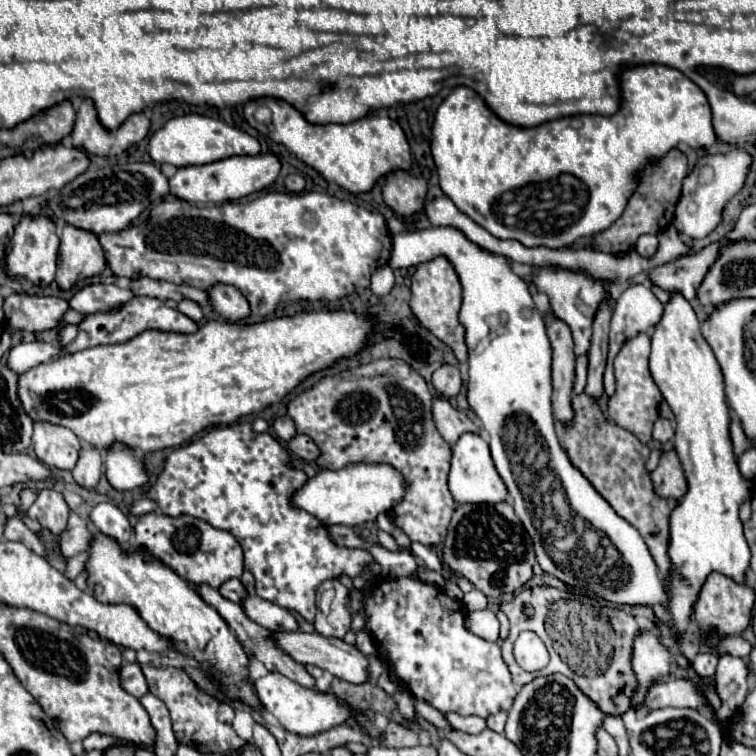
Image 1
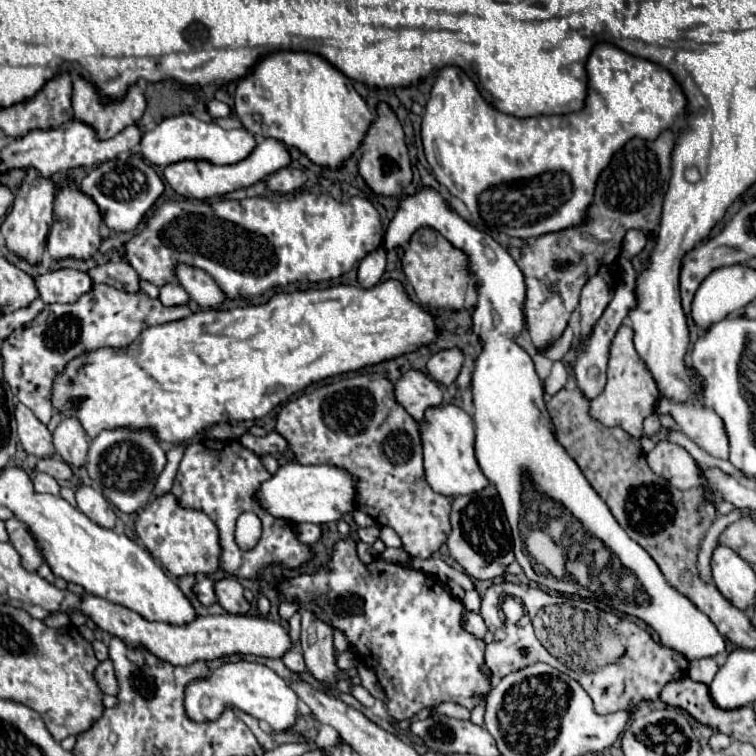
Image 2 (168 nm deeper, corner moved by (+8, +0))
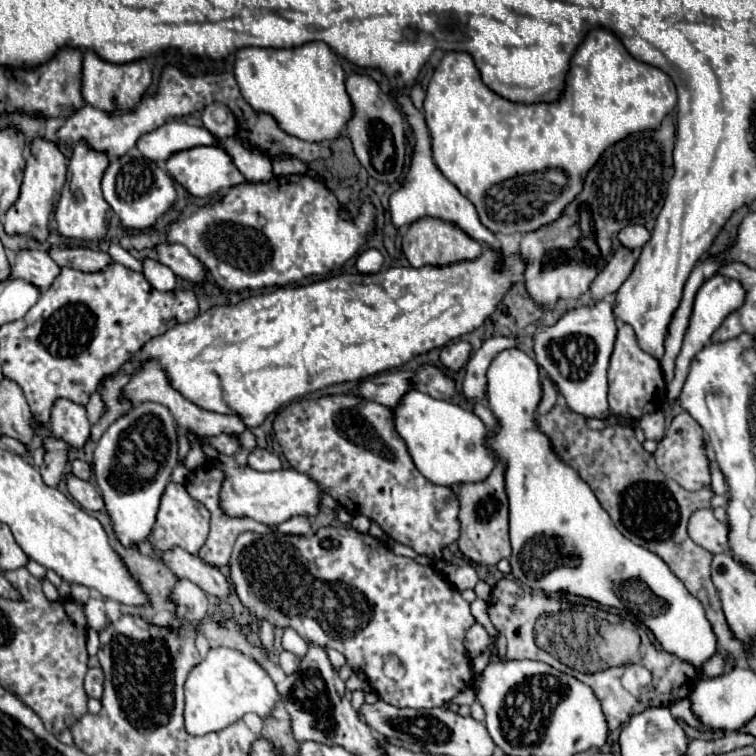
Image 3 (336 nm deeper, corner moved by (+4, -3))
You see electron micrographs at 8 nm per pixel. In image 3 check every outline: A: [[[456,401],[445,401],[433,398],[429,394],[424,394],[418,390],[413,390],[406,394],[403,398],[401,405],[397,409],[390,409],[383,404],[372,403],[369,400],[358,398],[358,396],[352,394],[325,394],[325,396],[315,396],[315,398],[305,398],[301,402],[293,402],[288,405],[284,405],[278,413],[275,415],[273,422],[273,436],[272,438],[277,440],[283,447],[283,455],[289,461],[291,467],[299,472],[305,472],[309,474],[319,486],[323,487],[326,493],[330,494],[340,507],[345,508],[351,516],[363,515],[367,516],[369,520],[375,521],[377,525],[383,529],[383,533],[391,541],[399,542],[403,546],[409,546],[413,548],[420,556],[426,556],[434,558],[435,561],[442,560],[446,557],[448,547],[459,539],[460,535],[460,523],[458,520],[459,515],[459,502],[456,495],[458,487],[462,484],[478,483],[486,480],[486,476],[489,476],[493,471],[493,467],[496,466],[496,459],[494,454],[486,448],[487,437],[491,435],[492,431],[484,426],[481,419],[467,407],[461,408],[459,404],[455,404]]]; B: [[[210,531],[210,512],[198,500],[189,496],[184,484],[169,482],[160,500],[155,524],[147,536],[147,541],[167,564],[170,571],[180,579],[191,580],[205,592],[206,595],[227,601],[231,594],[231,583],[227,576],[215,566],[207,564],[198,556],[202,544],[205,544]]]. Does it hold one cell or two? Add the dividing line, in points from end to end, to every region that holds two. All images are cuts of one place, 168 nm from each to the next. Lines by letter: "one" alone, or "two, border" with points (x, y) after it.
A: two, border (394, 409), (394, 428), (406, 443), (408, 454), (417, 470), (437, 485), (455, 488)
B: two, border (157, 553), (168, 551), (172, 547), (181, 547), (197, 556)

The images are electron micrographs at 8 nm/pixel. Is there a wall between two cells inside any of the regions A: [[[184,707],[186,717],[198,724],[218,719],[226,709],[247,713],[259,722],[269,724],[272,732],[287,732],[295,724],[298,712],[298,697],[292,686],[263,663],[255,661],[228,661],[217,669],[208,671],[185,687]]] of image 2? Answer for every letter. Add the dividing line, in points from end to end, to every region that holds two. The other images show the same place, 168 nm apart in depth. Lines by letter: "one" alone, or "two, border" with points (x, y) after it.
A: one

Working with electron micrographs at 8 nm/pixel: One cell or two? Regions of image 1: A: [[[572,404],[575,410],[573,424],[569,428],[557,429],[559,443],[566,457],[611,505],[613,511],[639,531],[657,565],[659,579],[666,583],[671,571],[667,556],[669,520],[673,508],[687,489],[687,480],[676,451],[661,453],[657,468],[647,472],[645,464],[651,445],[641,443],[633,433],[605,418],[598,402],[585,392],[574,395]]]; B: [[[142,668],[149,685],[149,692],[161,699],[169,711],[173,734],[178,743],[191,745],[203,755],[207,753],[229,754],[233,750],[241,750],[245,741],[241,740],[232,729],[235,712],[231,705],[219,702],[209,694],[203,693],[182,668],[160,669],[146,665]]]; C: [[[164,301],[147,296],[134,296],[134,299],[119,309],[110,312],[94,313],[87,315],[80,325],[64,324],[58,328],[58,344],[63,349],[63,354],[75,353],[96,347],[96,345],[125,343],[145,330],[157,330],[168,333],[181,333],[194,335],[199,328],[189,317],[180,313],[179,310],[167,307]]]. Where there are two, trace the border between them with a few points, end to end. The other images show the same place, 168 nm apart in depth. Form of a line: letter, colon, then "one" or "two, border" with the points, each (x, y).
A: two, border (650, 472), (649, 479), (653, 491), (663, 498), (677, 500)
B: one
C: one

